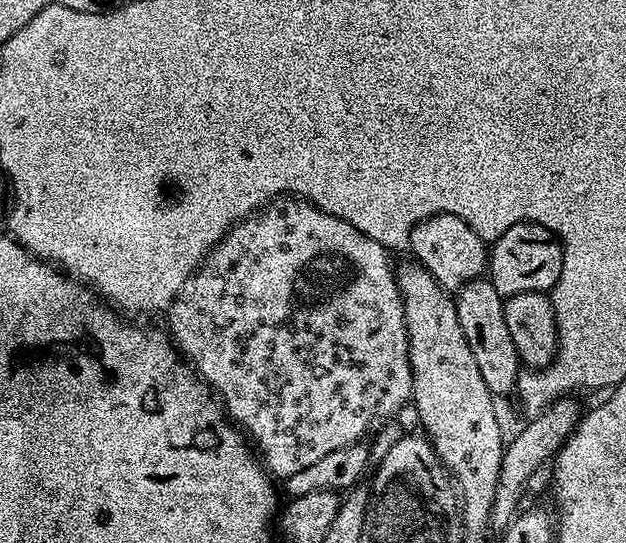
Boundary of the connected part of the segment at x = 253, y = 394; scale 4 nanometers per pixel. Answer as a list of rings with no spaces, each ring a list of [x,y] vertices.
[[[284,195],[268,201],[262,209],[256,209],[251,216],[238,221],[203,258],[194,277],[183,286],[170,309],[166,310],[166,328],[176,350],[186,358],[190,368],[214,390],[234,424],[245,430],[272,478],[286,479],[333,451],[358,446],[362,442],[359,440],[374,427],[375,421],[393,416],[403,404],[411,401],[413,375],[409,363],[407,328],[404,325],[403,297],[399,294],[395,269],[387,257],[390,257],[389,250],[384,245],[377,243],[377,239],[369,239],[369,235],[357,231],[357,227],[353,227],[345,219],[337,219],[321,211],[302,197]]]

